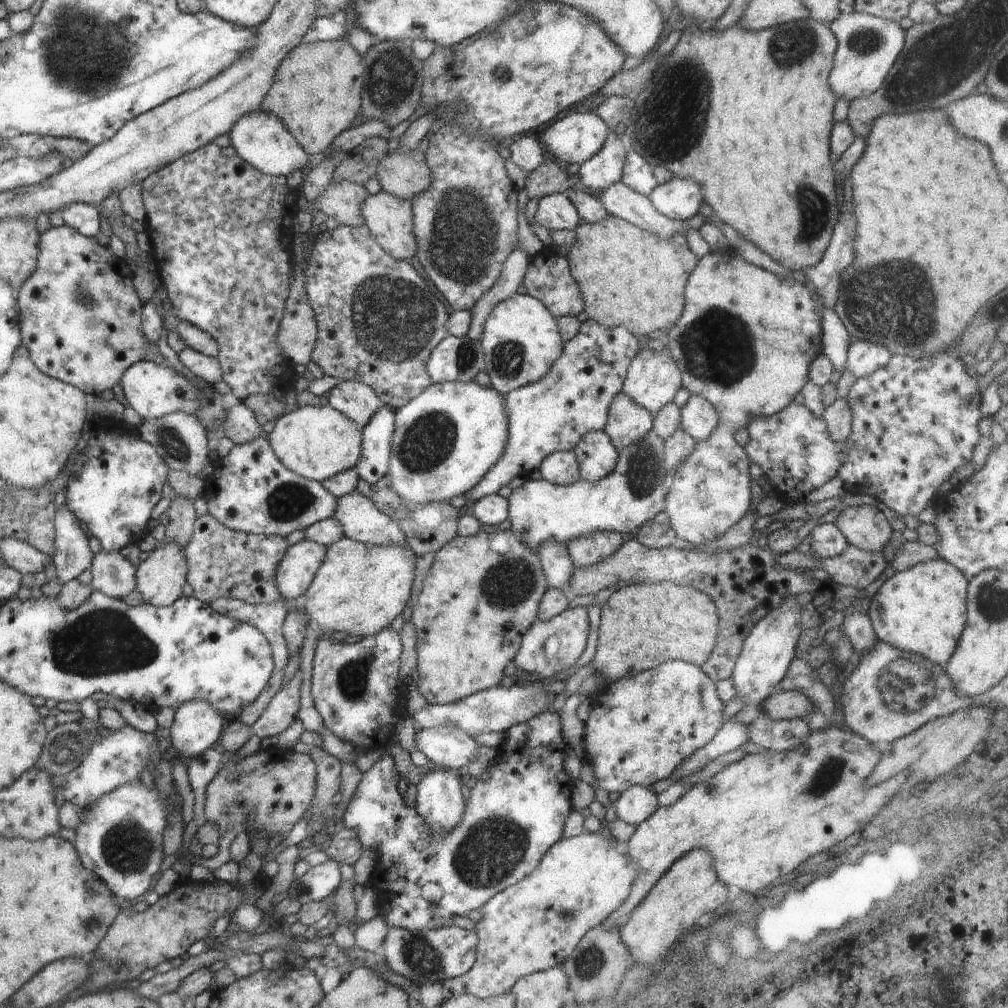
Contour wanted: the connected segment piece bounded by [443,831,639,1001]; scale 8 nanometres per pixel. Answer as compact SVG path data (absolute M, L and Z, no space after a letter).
M582 832L581 835L570 837L567 839L560 839L556 844L553 844L548 852L542 857L542 860L538 863L538 866L528 876L522 878L516 884L509 886L506 890L495 894L486 904L483 904L479 908L481 919L476 924L475 930L478 935L478 944L476 949L476 956L472 968L461 974L459 977L453 978L452 980L445 980L443 982L443 997L447 1001L451 998L456 998L460 995L472 995L477 996L479 999L494 998L506 993L510 993L514 984L518 979L523 976L548 970L554 968L554 966L562 966L566 957L573 951L573 948L580 942L580 939L588 932L591 928L602 924L612 913L615 913L619 906L628 898L630 894L632 883L639 873L639 862L638 859L633 859L626 852L627 846L625 843L618 842L617 840L611 839L602 833L590 833Z

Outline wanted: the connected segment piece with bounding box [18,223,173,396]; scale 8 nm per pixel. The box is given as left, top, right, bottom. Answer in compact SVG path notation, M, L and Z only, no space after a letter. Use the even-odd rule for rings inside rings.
M66 223L58 227L50 227L41 234L40 238L40 257L37 260L37 268L29 279L26 279L21 284L21 291L18 293L18 308L21 308L21 329L22 329L22 342L26 349L28 349L33 363L37 365L43 373L55 379L65 381L68 384L74 385L76 388L81 388L82 392L90 392L91 395L100 396L100 394L108 389L114 388L116 384L120 384L125 372L134 363L141 361L152 361L157 365L164 365L168 368L173 368L169 361L164 359L158 344L151 343L144 334L142 328L142 300L138 296L136 289L133 285L134 271L130 268L128 261L125 258L117 257L108 250L108 246L100 246L96 242L95 237L85 237L77 229L70 228ZM96 319L97 324L90 326L90 320Z

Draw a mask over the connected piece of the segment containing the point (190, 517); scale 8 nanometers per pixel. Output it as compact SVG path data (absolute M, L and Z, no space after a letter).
M174 493L167 513L168 524L165 525L164 542L178 543L184 550L197 519L193 502L185 496Z

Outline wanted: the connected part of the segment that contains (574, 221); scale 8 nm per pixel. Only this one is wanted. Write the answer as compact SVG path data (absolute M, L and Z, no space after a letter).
M554 193L542 197L538 202L538 210L535 213L534 219L538 224L552 231L574 231L575 228L582 223L580 215L572 201L567 197L568 193Z

